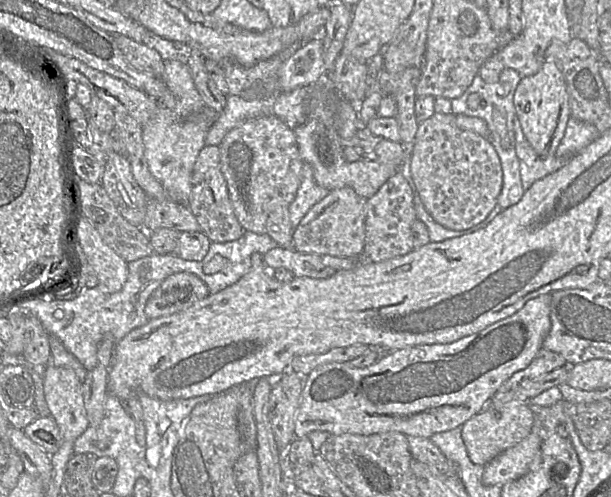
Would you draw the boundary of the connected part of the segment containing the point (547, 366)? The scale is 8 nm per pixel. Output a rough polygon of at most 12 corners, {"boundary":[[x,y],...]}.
{"boundary":[[541,349],[499,388],[508,392],[563,366],[565,358]]}

